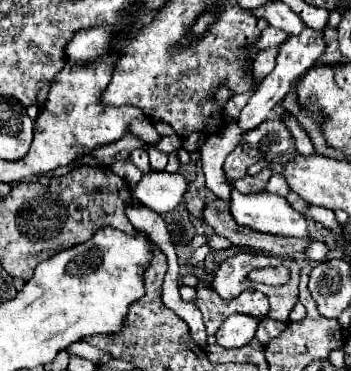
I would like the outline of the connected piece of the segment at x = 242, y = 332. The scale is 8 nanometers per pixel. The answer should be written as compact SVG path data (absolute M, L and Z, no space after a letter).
M232 314L232 318L224 320L220 330L216 332L218 344L224 348L240 348L248 344L258 328L258 318L250 314Z

